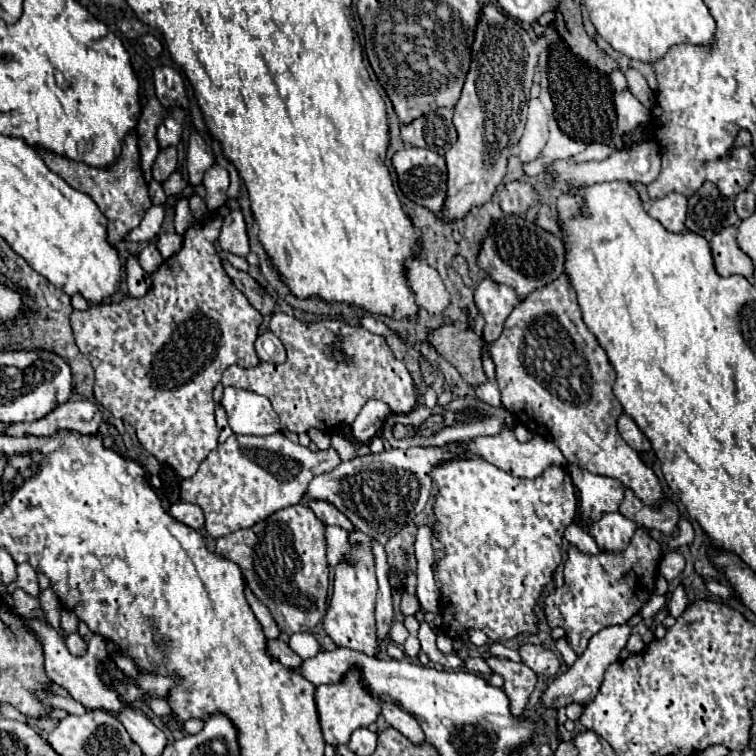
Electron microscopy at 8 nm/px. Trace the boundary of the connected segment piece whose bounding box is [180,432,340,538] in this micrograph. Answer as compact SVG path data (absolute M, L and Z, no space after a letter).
M282 432L272 436L232 434L202 460L192 478L182 480L180 498L202 506L208 534L212 538L220 538L230 532L250 528L270 514L302 502L308 482L316 474L324 474L338 464L340 458L332 448L326 452L312 452L288 440Z

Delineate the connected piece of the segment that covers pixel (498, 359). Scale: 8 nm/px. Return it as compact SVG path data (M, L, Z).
M562 274L554 282L538 288L528 298L524 298L508 316L502 336L494 344L484 346L484 350L490 352L490 358L496 364L496 380L502 396L502 406L510 410L520 424L524 424L530 432L552 440L570 464L576 464L592 474L620 480L626 488L632 488L642 502L652 506L664 498L656 474L638 458L638 454L622 440L616 430L616 420L624 412L622 404L612 392L616 370L612 368L596 336L582 322L576 290L572 288L568 274Z

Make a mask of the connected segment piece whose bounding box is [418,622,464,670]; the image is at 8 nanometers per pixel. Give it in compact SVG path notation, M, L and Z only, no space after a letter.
M426 622L420 624L418 638L420 638L420 646L422 646L420 650L422 650L430 660L440 662L440 664L444 664L446 668L452 668L452 670L458 670L458 668L464 666L464 662L462 662L460 658L458 658L458 662L456 662L456 656L446 656L446 654L442 654L442 652L436 648L436 632L430 628L430 624L426 624Z

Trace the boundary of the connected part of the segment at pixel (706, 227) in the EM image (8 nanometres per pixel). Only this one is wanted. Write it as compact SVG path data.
M706 182L688 198L686 228L690 232L710 240L716 232L736 226L736 222L740 220L734 212L734 198L722 196L712 182Z

